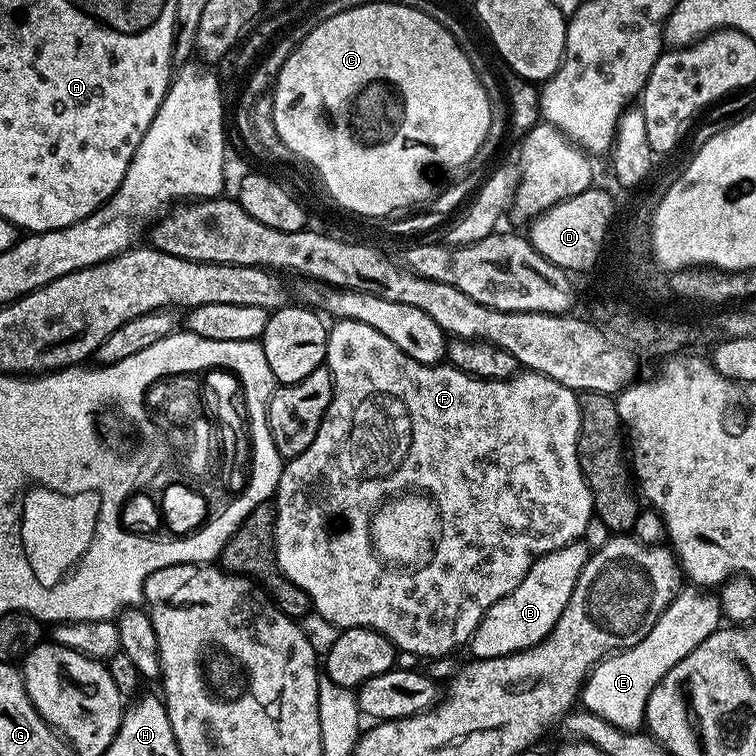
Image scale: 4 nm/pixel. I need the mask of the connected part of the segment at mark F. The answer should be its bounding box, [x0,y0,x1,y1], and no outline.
[274,320,594,656]

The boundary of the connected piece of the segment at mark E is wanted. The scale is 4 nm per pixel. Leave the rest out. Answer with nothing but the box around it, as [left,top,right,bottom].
[582,590,721,733]

